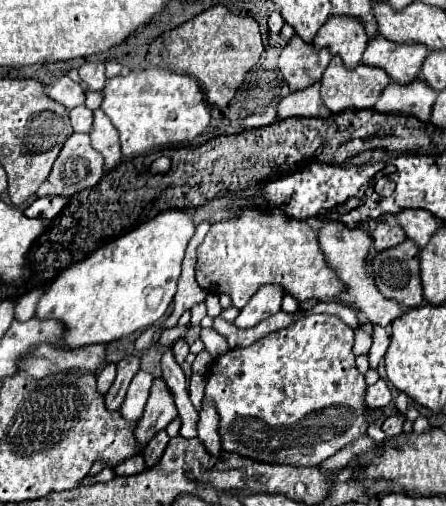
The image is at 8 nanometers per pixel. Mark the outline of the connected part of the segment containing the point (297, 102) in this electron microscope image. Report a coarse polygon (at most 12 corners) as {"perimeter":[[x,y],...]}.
{"perimeter":[[319,83],[279,101],[277,119],[329,117]]}

